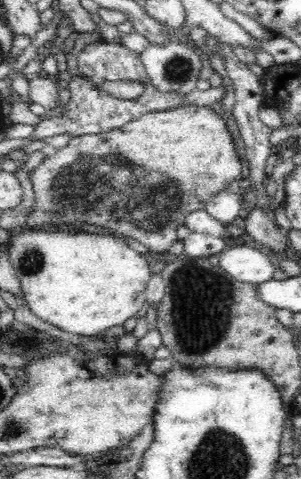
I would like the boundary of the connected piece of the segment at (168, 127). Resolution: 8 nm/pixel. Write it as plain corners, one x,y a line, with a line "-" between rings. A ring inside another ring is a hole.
184,104
175,107
175,110
169,109
163,112
150,112
142,115
137,120
133,120
124,126
113,129
109,132
100,132
99,134
83,135
73,137
67,146
57,149
52,155
45,157
40,164
30,172
30,178
33,184
35,203
33,211
22,218
23,228
39,228
39,226
61,226
61,224
109,224
109,228
124,228
133,240
138,240
147,246
151,252
163,253
169,250
175,240
177,240
177,230
180,224
185,222
185,216
194,210
204,209
206,202
215,196
218,192
225,190
229,183
239,178
241,174
241,160
237,158
233,140
229,130
225,128
225,118
209,108
195,106
185,106

